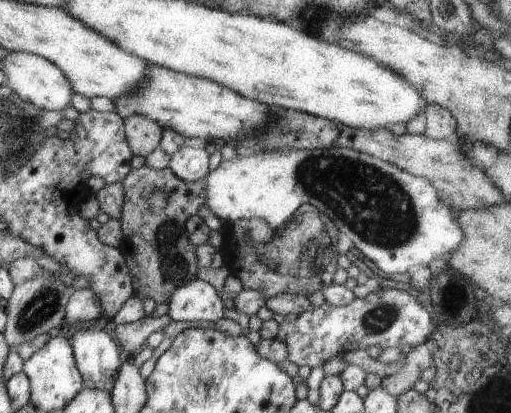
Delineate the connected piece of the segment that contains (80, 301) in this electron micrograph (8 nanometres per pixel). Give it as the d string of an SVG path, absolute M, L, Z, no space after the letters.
M81 288L72 294L65 307L65 321L73 326L87 321L97 321L107 317L105 311L101 309L101 304L97 295L91 289Z

